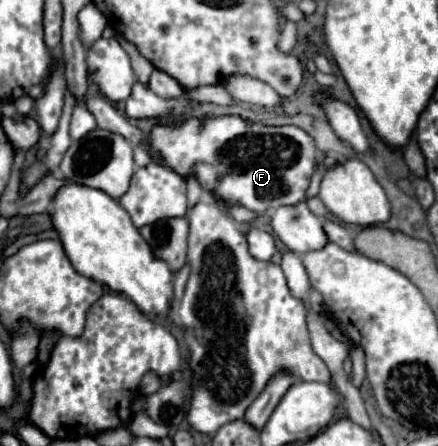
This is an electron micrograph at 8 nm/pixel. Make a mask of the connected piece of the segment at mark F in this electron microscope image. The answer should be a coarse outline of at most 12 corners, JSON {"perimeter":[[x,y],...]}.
{"perimeter":[[242,117],[156,125],[158,163],[256,213],[306,201],[316,143]]}

